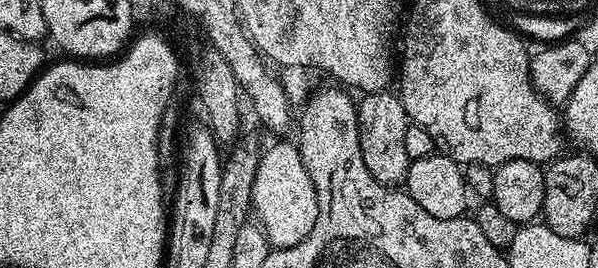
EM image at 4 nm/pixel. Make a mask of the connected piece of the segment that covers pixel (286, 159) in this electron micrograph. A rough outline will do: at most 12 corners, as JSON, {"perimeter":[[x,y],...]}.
{"perimeter":[[297,145],[261,151],[251,207],[271,247],[300,244],[318,193]]}

